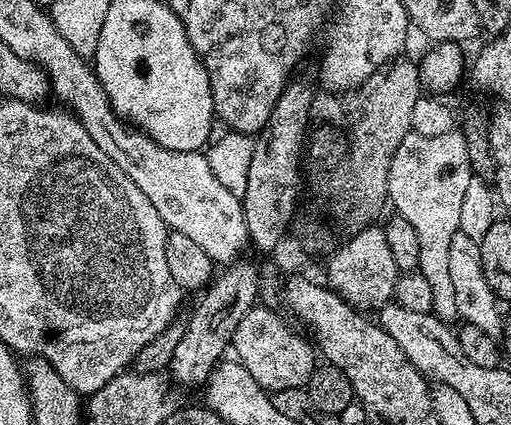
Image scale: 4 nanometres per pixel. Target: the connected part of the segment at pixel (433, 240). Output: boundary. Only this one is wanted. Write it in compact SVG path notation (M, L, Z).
M410 131L402 139L402 143L398 143L388 172L388 201L391 208L392 205L396 208L393 210L398 216L406 219L410 227L414 227L414 235L418 235L420 244L418 272L426 279L426 283L430 283L430 292L434 295L432 312L445 323L451 322L456 317L454 282L450 279L450 239L454 239L454 235L460 232L458 211L462 211L462 198L466 196L466 186L469 185L473 175L468 163L466 139L459 131L433 137L418 135Z

